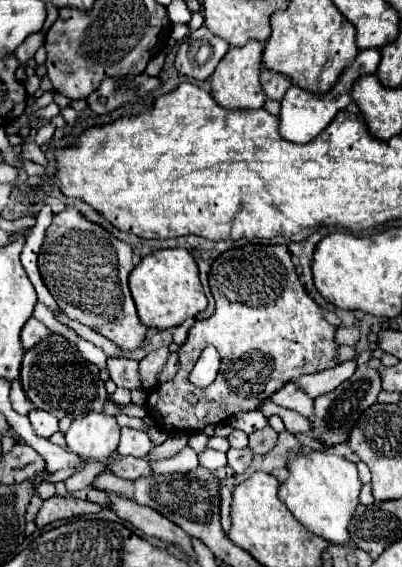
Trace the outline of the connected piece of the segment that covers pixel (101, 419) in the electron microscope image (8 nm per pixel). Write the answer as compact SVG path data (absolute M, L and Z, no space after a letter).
M92 413L82 419L76 419L66 433L68 447L84 461L108 459L116 451L118 441L120 425L116 423L116 417L106 413Z

